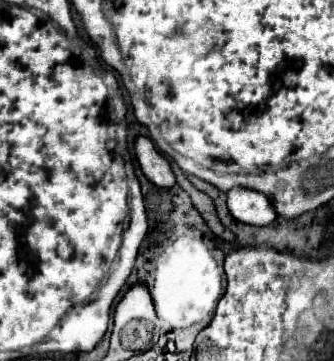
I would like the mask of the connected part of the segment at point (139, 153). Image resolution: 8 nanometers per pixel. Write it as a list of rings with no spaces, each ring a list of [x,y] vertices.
[[[147,136],[135,138],[133,148],[135,148],[135,158],[137,158],[143,174],[147,176],[147,180],[151,180],[159,188],[171,188],[175,184],[175,176],[171,172],[169,162],[157,152],[151,138],[147,138]]]

